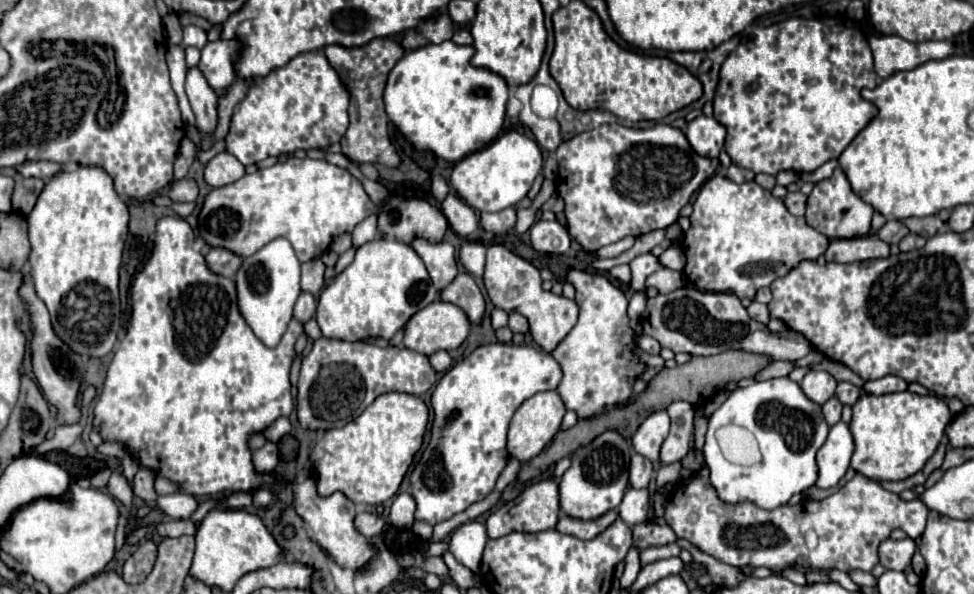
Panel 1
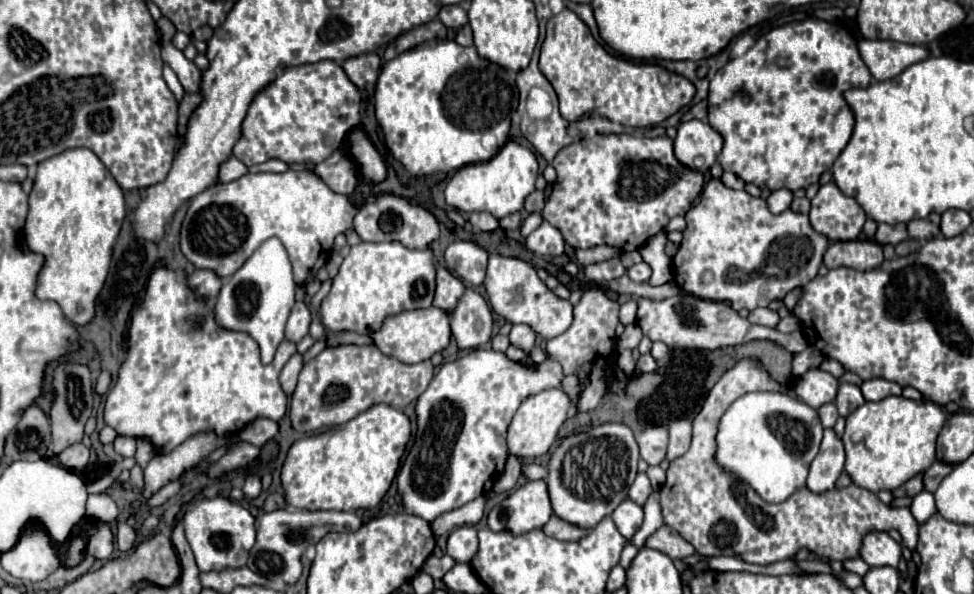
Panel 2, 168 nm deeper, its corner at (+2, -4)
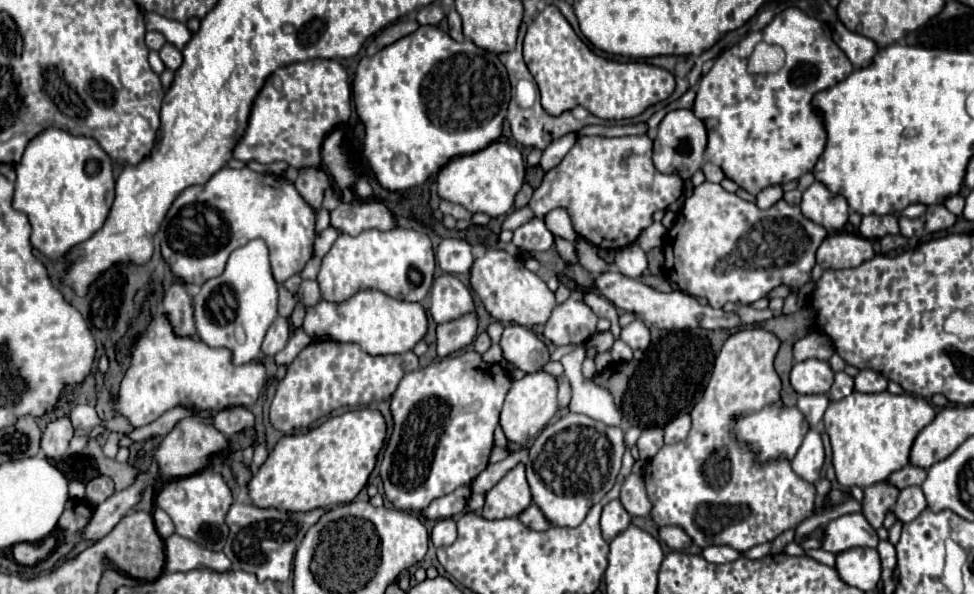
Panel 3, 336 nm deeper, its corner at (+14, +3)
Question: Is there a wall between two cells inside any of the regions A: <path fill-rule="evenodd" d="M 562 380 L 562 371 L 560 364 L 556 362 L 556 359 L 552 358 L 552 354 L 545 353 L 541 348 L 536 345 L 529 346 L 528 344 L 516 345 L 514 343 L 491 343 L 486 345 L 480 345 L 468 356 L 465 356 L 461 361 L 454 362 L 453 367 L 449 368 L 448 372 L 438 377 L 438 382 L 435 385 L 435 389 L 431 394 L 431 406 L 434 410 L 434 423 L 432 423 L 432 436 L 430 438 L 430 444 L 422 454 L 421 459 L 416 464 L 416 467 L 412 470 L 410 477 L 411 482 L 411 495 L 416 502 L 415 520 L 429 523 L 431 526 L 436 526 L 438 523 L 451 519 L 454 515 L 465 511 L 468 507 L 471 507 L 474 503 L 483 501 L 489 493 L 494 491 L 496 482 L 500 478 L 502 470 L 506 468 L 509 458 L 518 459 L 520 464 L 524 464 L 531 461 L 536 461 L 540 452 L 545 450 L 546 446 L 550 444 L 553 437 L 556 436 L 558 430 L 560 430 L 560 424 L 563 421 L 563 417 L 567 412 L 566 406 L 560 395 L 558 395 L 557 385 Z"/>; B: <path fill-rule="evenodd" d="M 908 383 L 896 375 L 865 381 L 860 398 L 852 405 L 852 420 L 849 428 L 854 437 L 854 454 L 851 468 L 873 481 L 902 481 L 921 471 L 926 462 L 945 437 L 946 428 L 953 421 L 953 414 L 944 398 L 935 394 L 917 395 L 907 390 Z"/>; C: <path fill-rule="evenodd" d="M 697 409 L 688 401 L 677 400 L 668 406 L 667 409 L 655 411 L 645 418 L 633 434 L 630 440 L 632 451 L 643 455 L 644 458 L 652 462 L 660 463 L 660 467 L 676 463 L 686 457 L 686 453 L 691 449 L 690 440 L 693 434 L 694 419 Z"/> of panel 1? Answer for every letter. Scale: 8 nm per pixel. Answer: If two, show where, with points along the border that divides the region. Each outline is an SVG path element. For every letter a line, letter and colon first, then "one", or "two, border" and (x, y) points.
A: two, border (554, 390), (536, 392), (513, 413), (506, 431), (506, 449), (510, 456)
B: two, border (907, 390), (885, 394), (872, 394), (862, 391)
C: two, border (665, 409), (670, 420), (670, 426), (668, 434), (659, 448), (657, 461)

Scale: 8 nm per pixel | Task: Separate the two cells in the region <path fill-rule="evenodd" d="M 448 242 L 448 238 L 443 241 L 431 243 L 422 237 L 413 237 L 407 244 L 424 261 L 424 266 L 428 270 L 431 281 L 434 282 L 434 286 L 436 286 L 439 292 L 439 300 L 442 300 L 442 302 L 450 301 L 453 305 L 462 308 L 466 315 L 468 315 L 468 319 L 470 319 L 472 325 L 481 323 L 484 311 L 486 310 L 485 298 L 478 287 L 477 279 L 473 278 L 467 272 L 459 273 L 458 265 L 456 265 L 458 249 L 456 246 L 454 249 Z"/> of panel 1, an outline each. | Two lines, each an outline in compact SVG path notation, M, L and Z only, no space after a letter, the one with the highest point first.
M413 237L407 242L408 246L412 247L424 261L424 266L438 292L444 290L444 287L448 286L459 273L456 265L458 249L456 246L454 249L448 242L447 238L431 243L422 237Z
M457 273L456 278L444 290L439 291L439 300L450 301L468 315L471 324L481 323L486 310L485 298L471 274Z

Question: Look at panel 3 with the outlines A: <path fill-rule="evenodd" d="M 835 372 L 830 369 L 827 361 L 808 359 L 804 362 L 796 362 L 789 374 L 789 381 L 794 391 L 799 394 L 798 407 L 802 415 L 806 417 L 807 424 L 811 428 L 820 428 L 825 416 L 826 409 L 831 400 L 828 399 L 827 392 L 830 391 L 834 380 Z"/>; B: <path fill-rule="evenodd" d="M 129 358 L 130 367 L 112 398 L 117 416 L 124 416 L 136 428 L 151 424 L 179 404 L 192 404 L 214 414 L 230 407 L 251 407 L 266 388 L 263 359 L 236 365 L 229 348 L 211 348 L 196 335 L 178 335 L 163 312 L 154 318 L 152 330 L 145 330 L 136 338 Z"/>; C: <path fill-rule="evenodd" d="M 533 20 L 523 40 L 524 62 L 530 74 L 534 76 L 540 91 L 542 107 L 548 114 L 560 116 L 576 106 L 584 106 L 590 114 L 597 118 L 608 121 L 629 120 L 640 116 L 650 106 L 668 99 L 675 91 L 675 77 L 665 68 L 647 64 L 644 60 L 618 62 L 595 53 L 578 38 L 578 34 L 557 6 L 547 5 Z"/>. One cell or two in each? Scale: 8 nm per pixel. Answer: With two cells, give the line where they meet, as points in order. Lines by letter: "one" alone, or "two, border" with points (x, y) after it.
A: two, border (799, 395), (812, 393), (824, 393), (826, 395)
B: one
C: one

